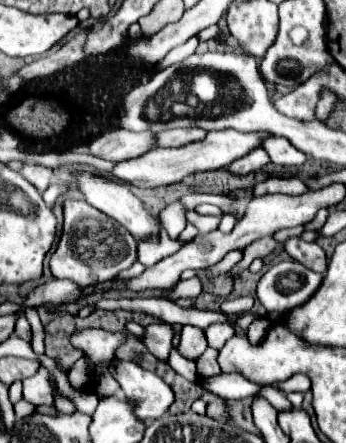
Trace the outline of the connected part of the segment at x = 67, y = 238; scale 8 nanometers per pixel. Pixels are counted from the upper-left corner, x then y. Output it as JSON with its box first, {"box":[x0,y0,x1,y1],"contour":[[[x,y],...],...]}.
{"box":[50,199,136,285],"contour":[[[66,199],[62,203],[64,223],[56,251],[50,257],[50,273],[54,279],[70,279],[78,285],[96,285],[110,281],[120,271],[128,269],[136,261],[136,243],[126,229],[116,231],[116,221],[96,207]]]}

